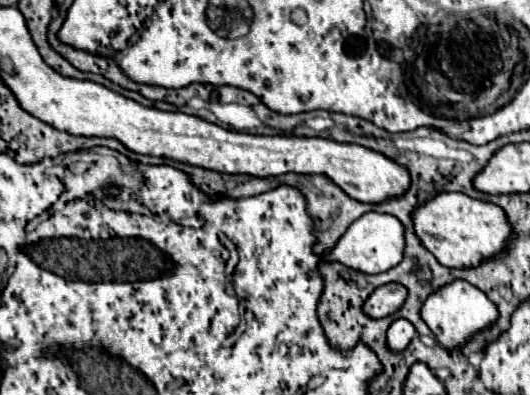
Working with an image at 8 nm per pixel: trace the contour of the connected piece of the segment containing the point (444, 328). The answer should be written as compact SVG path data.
M453 280L449 284L437 288L437 292L431 292L427 296L427 300L421 306L421 318L431 328L437 342L451 350L451 348L463 346L475 332L479 332L481 328L487 328L491 322L495 322L497 306L473 284L469 284L465 280Z

